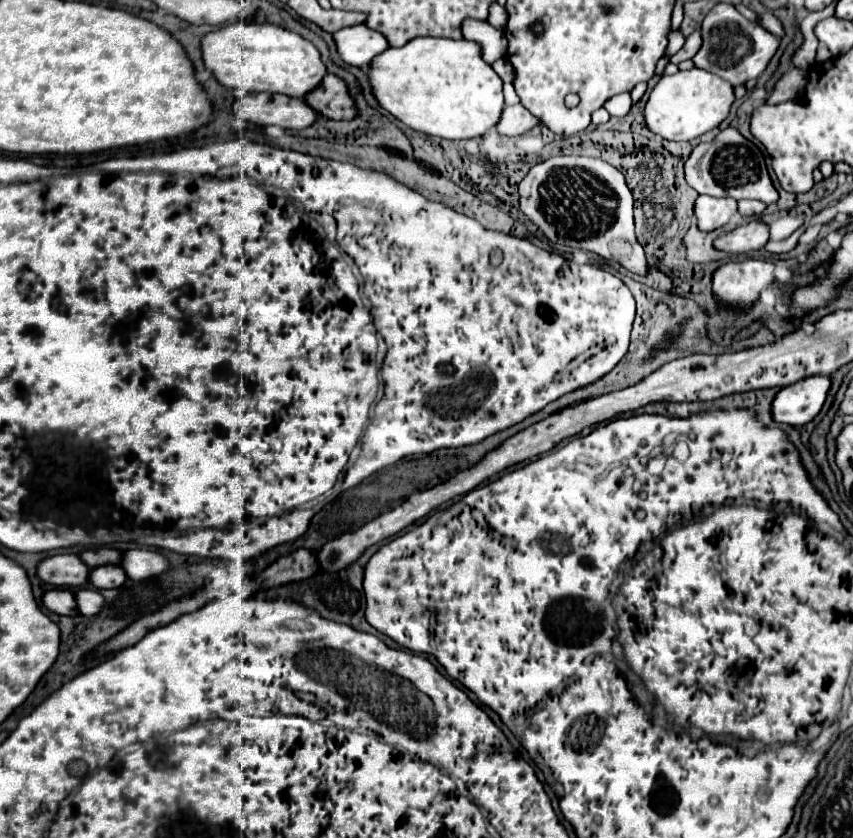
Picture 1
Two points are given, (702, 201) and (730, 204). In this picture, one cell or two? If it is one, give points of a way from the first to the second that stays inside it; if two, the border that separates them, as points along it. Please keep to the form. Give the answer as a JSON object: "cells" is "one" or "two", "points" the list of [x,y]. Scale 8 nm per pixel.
{"cells":"one","points":[[716,203]]}

